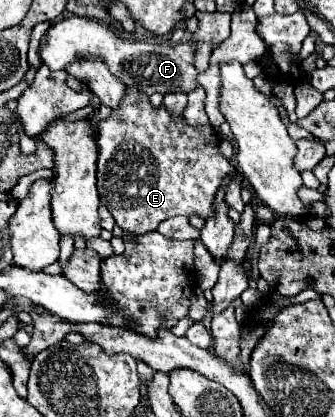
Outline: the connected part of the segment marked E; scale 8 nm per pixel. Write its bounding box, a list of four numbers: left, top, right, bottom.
[97,91,231,233]

